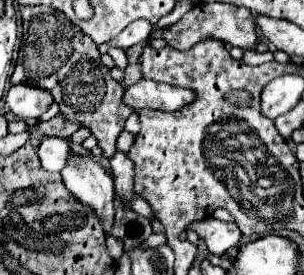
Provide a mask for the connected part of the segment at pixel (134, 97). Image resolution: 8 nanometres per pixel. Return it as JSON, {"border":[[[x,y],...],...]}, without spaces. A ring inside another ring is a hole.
{"border":[[[140,79],[132,87],[124,91],[124,103],[134,111],[140,109],[162,109],[162,111],[176,111],[194,101],[194,91],[172,87],[166,83],[146,81]]]}

